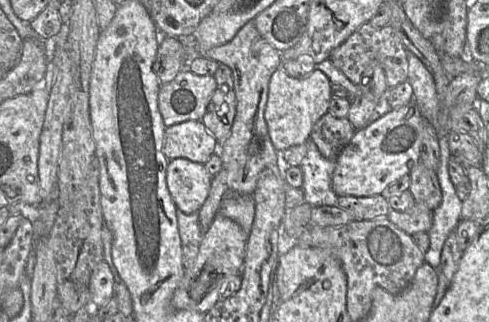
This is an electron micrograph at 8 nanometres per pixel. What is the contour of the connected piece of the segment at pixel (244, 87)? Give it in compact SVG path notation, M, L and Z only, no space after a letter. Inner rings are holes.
M249 21L231 41L209 49L202 56L223 63L232 70L236 115L230 134L220 142L216 153L221 156L222 168L227 172L230 195L252 196L261 172L269 166L281 165L280 153L272 144L264 117L269 81L275 70L282 66L281 53L259 34L254 22Z

